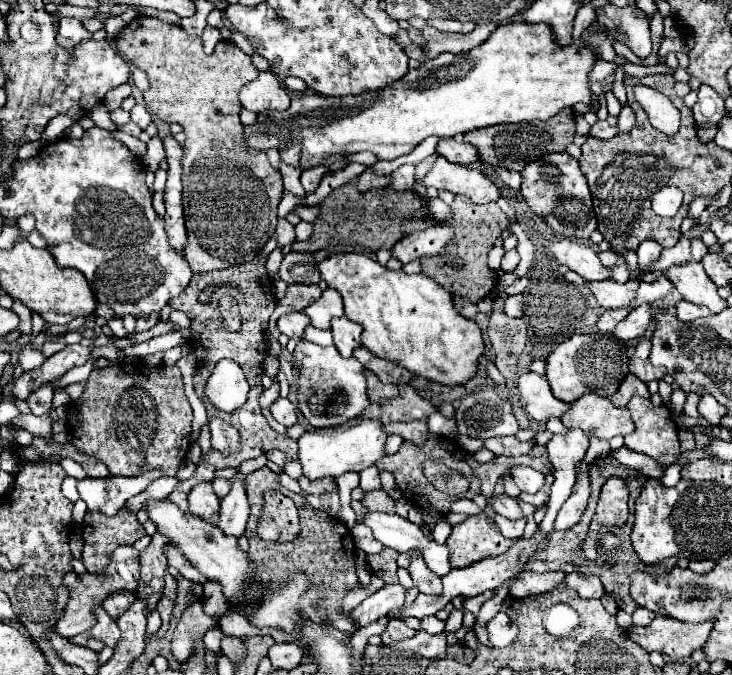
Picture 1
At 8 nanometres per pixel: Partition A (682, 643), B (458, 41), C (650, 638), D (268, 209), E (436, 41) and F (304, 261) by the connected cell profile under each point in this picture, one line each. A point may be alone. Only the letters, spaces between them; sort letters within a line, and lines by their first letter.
A C
B E
D
F

